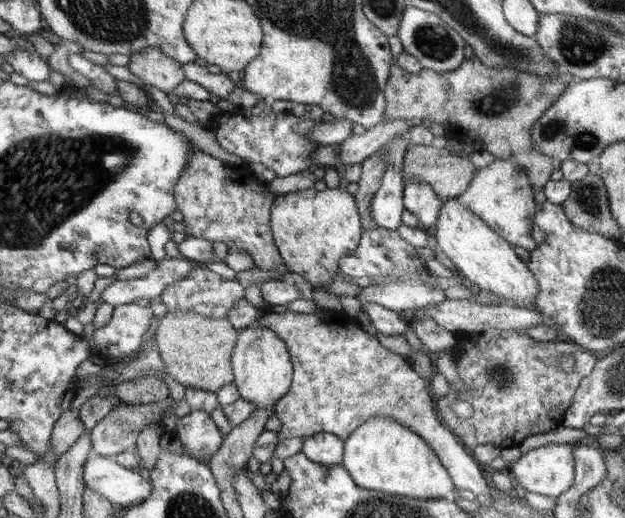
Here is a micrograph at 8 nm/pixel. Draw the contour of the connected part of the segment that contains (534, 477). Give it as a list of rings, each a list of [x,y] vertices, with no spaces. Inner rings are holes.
[[[545,444],[514,461],[513,477],[527,492],[557,498],[573,485],[573,447]]]

